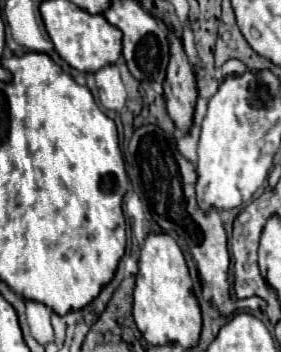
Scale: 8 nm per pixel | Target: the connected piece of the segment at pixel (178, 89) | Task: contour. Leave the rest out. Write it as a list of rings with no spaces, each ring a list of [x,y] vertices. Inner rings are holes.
[[[169,30],[169,42],[171,42],[171,60],[167,66],[167,80],[165,80],[167,112],[175,122],[175,126],[183,134],[189,134],[197,102],[195,74],[191,70],[181,40],[175,36],[173,30]]]

